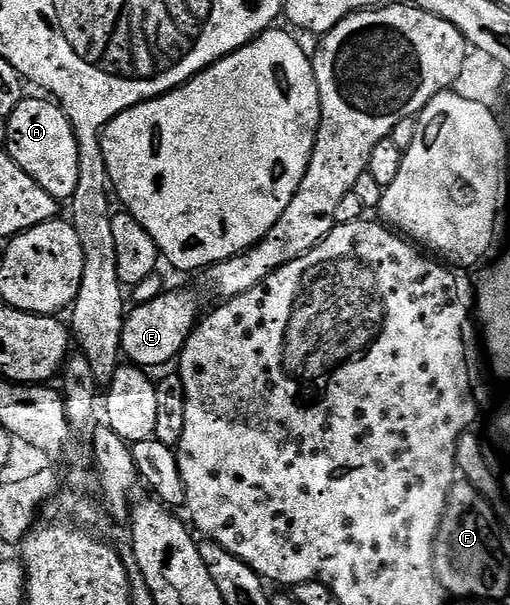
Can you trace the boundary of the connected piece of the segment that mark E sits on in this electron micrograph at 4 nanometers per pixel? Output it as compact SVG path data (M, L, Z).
M165 291L126 314L121 333L121 354L132 366L142 369L161 367L172 359L174 362L198 322L197 299L191 292Z

